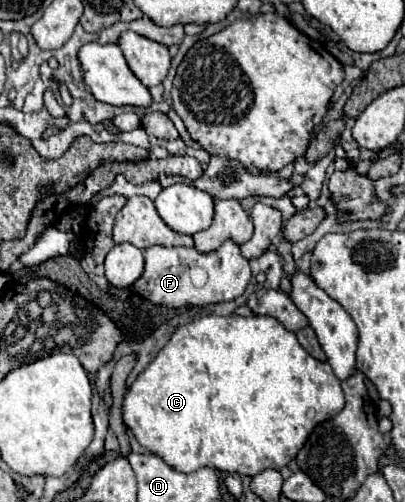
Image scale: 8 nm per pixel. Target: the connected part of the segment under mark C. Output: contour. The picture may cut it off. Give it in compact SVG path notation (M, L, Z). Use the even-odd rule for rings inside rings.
M208 314L208 316L202 316L202 318L194 320L188 326L180 326L172 334L168 344L158 352L158 356L148 364L148 368L128 388L124 404L122 404L122 414L124 414L124 422L134 432L136 440L144 448L148 448L152 454L164 458L166 464L170 464L178 472L194 472L194 470L198 470L202 466L208 466L208 468L214 468L214 470L220 470L220 472L228 472L228 474L256 476L258 472L268 470L268 468L280 470L290 460L294 460L298 450L302 448L302 444L308 440L310 432L316 428L316 424L320 424L322 420L330 420L330 416L336 416L344 408L344 404L346 402L344 402L344 394L342 394L342 388L340 388L340 380L334 376L330 364L312 358L300 346L296 334L286 330L276 318L272 318L272 316L244 318L244 316L238 316L238 314L232 314L232 316Z

